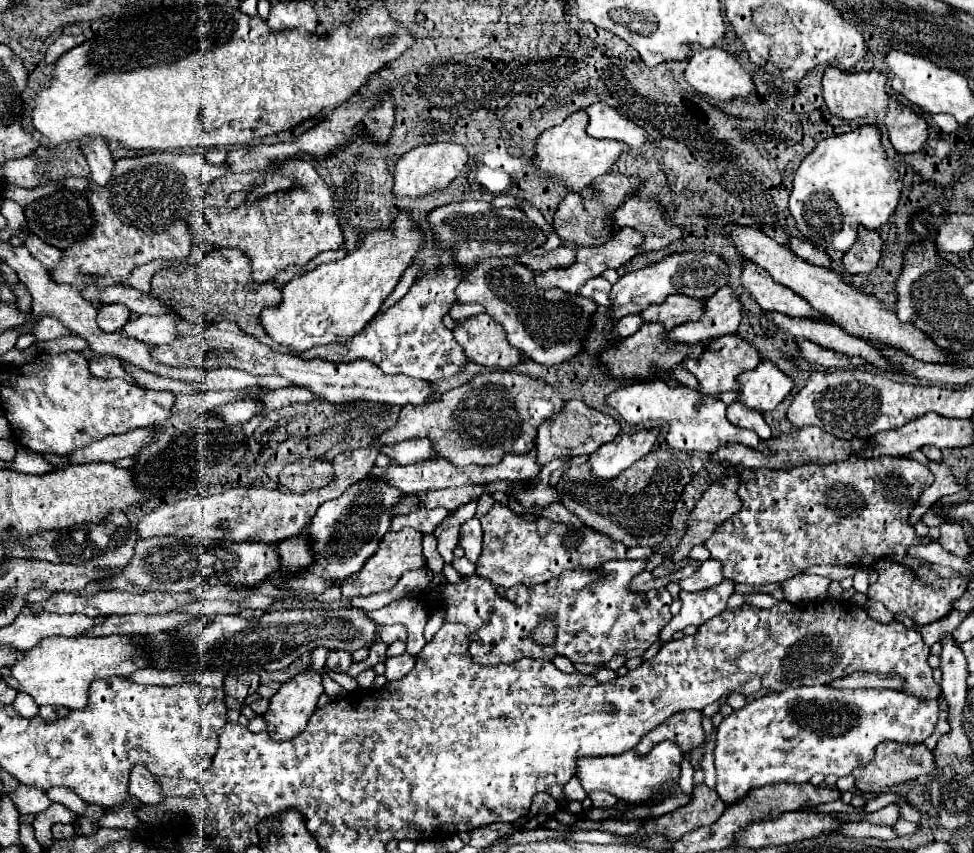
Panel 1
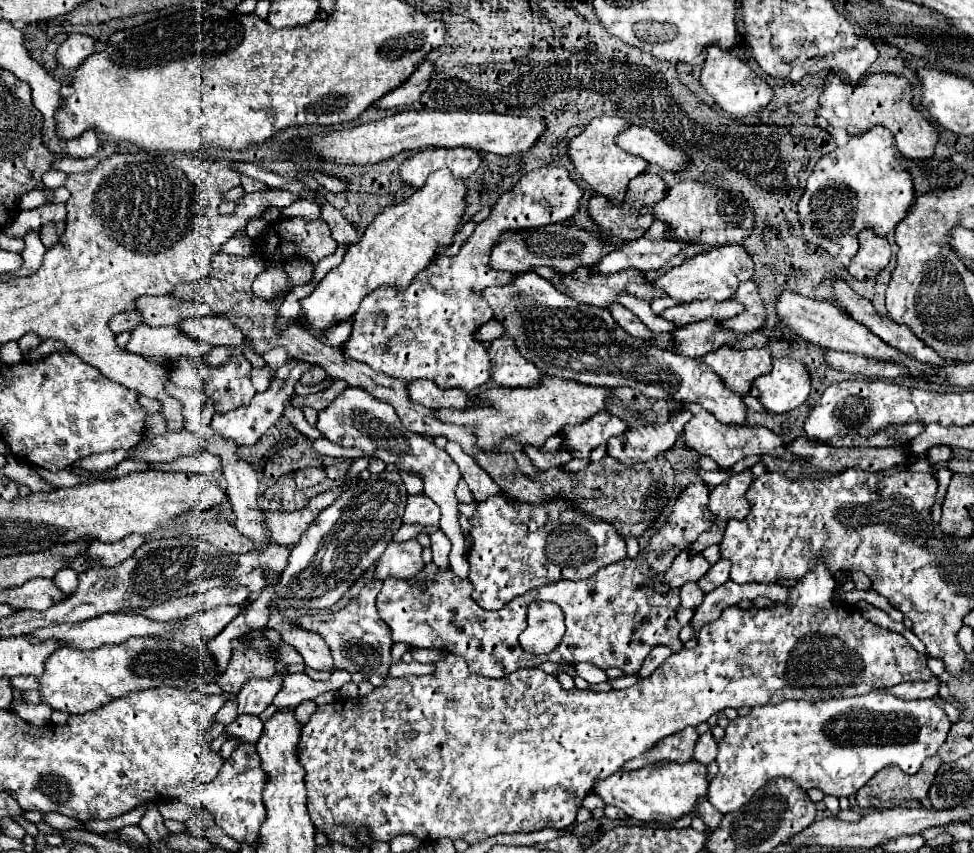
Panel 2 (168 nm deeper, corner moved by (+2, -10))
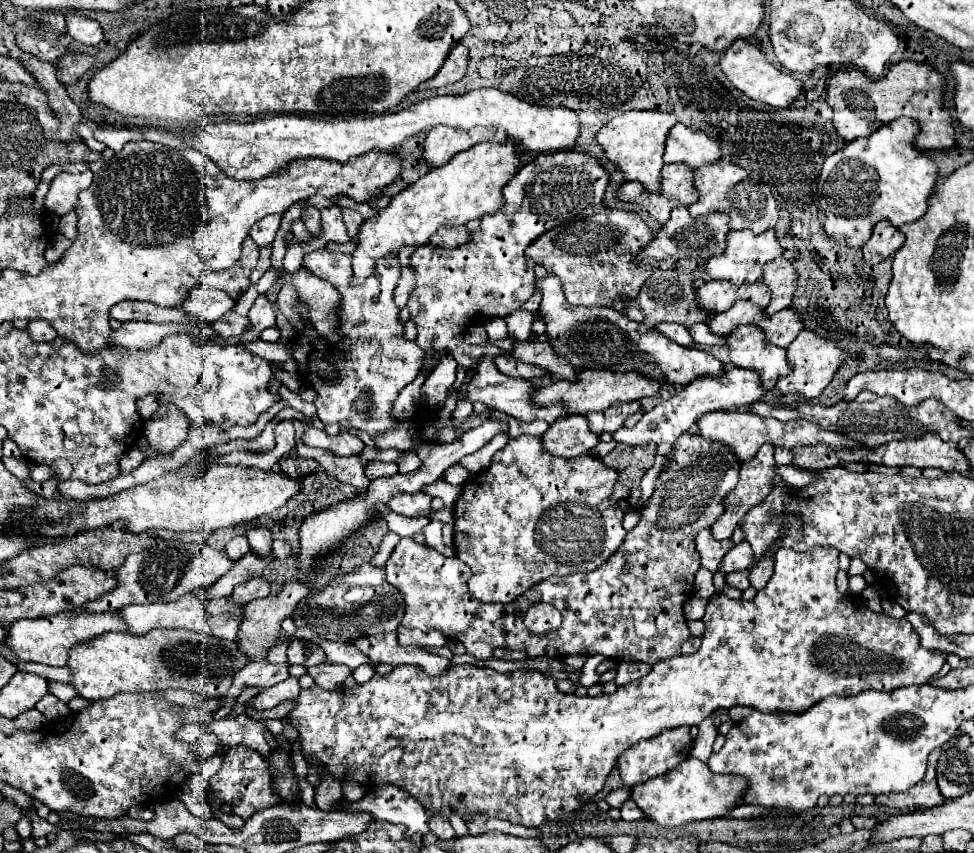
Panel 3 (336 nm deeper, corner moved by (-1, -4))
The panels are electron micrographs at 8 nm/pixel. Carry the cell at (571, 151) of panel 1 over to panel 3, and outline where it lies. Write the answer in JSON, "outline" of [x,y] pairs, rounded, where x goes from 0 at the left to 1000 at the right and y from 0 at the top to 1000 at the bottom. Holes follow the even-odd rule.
{"outline":[[[649,129],[628,138],[616,155],[614,166],[622,178],[622,185],[641,202],[643,211],[659,213],[665,225],[678,225],[678,202],[680,202],[680,181],[682,181],[682,164],[690,148],[696,145],[692,134],[676,131],[676,129]]]}

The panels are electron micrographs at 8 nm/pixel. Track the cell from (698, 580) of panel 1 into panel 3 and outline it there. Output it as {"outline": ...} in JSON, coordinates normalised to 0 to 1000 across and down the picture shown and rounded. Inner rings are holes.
{"outline":[[[764,633],[760,638],[756,638],[741,657],[739,661],[739,668],[743,668],[745,673],[747,671],[754,671],[754,668],[764,668],[764,666],[770,666],[774,661],[774,652],[772,652],[772,642],[770,638]]]}

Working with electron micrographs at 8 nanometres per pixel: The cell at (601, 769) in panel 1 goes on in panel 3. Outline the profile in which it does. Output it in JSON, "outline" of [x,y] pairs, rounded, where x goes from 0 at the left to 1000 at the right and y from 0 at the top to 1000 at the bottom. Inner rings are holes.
{"outline":[[[708,889],[696,896],[690,905],[651,921],[647,936],[665,959],[676,964],[678,968],[702,968],[717,961],[743,959],[752,947],[764,943],[762,936],[766,926],[768,926],[768,914],[764,914],[762,910],[733,907],[727,903],[725,893],[717,889]]]}

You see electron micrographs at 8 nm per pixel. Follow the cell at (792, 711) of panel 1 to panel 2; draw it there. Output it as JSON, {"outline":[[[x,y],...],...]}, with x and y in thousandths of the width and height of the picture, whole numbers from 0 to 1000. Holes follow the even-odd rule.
{"outline":[[[900,809],[876,816],[876,818],[853,818],[841,823],[808,821],[802,825],[787,825],[771,830],[767,839],[759,839],[744,853],[744,865],[738,870],[738,905],[728,919],[728,940],[740,952],[748,954],[759,950],[771,938],[771,933],[792,917],[794,912],[812,912],[824,926],[843,924],[847,931],[859,936],[878,931],[890,914],[905,900],[919,896],[929,907],[939,907],[946,893],[962,882],[970,870],[976,849],[968,830],[956,821],[923,821],[915,814],[905,814]]]}

